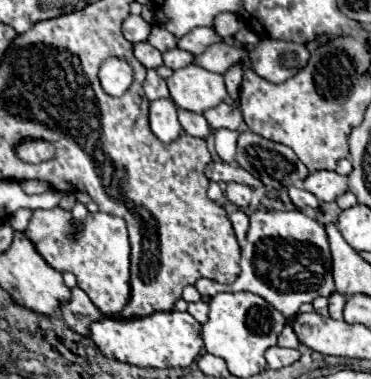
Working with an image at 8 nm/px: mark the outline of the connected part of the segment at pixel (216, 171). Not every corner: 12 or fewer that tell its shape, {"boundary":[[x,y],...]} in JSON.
{"boundary":[[210,162],[208,180],[240,182],[250,188],[262,182],[238,164]]}

